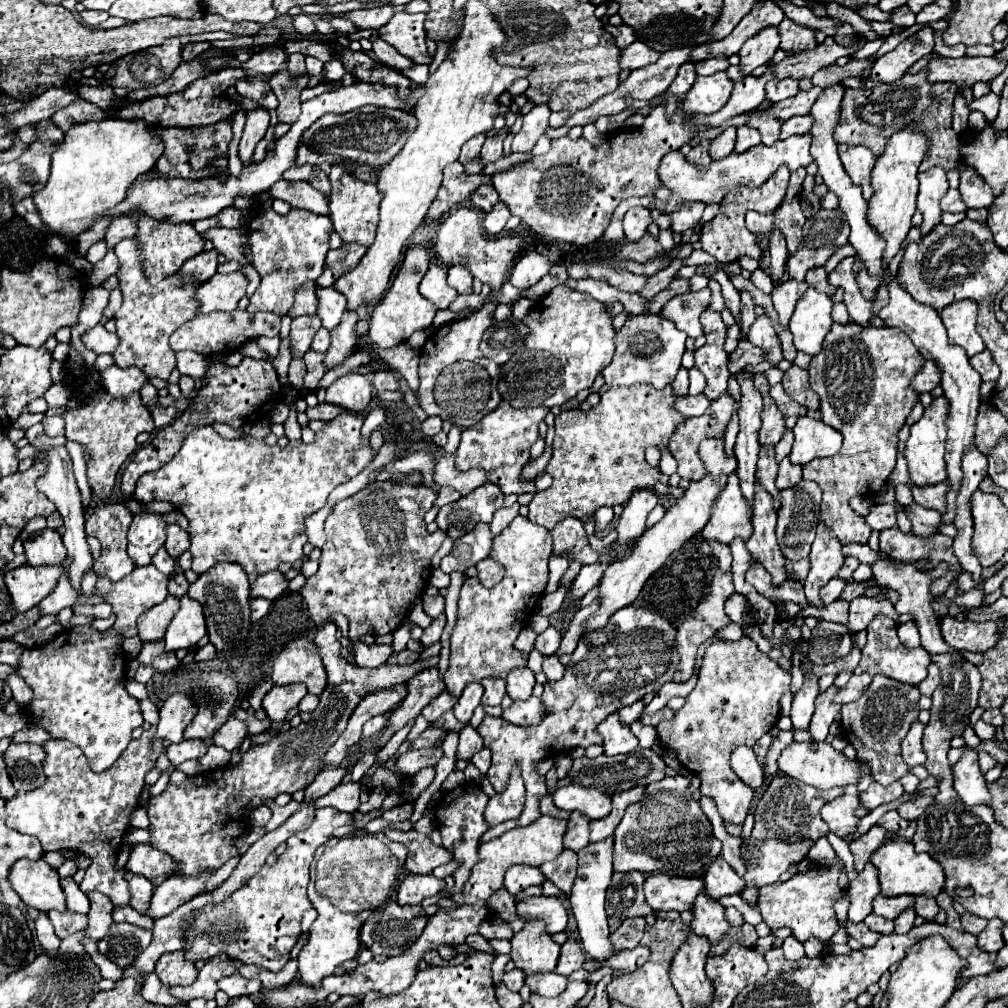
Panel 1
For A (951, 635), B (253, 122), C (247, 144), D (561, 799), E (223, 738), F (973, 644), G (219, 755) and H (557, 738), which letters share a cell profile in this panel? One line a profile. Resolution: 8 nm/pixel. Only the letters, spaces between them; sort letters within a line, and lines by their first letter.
A F
B C
D
E
G
H

